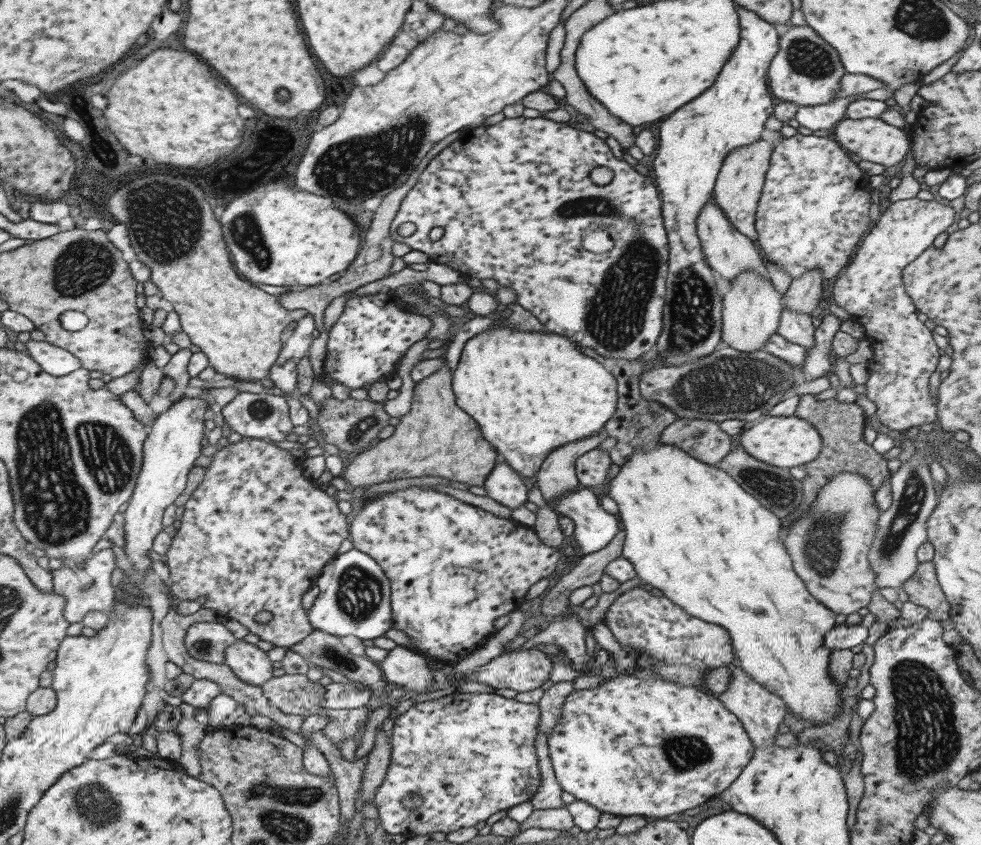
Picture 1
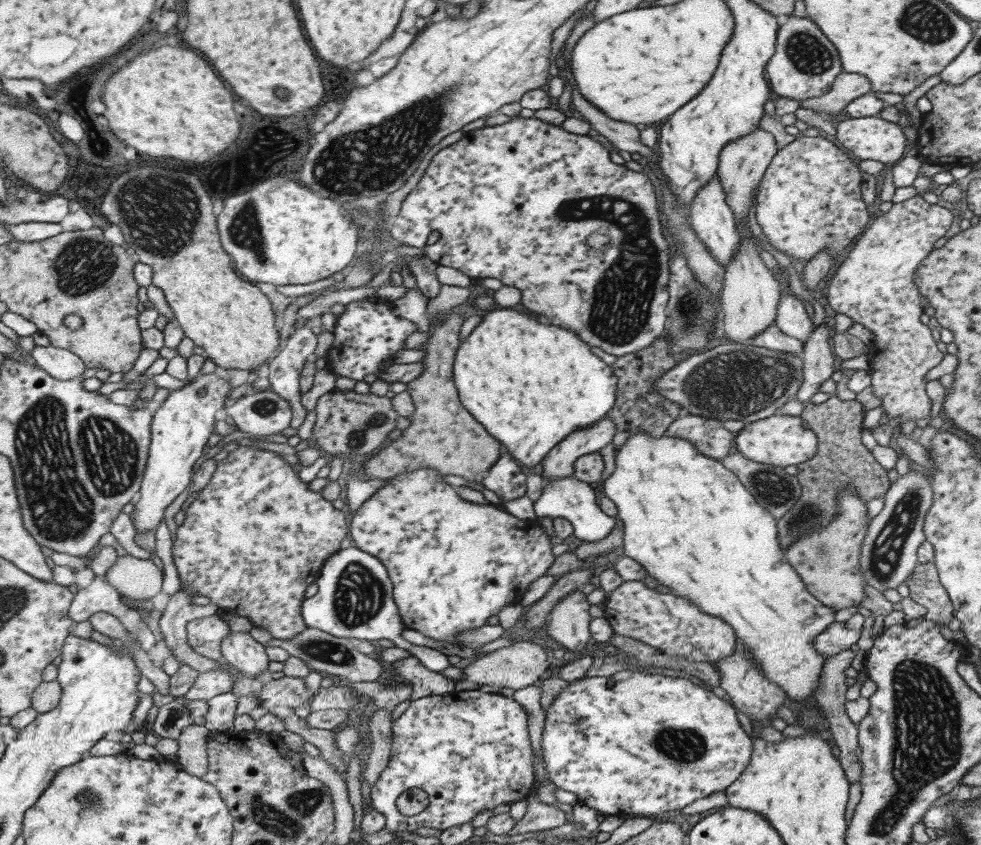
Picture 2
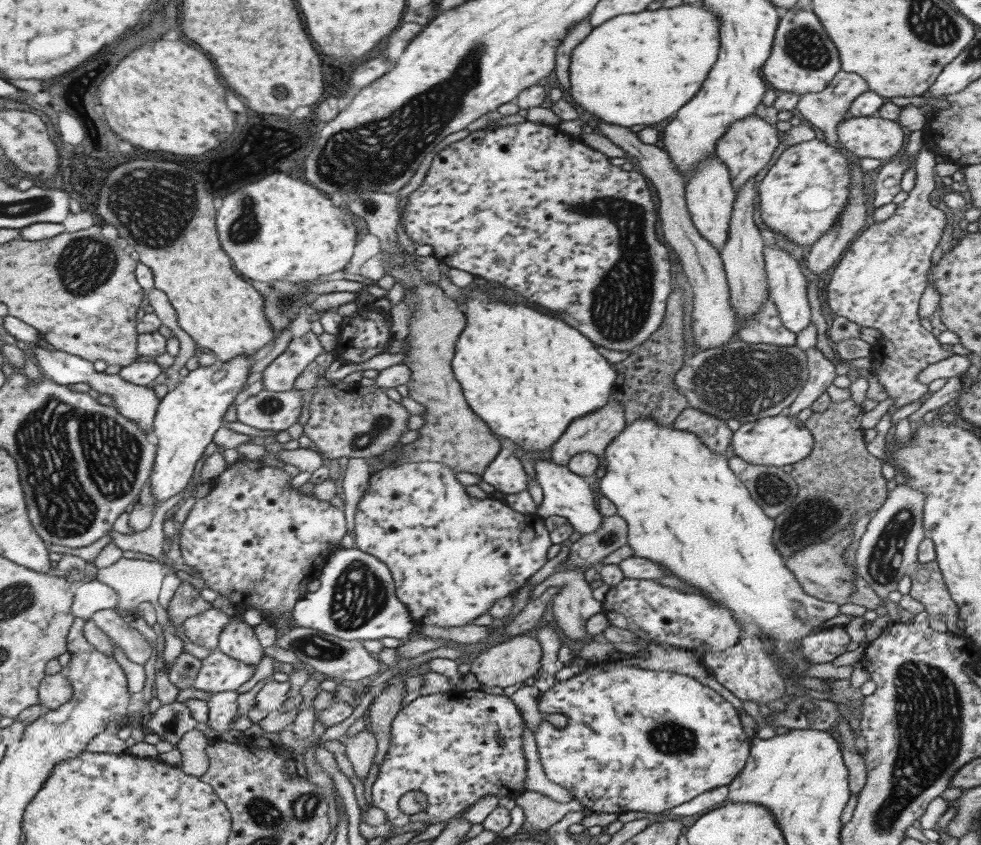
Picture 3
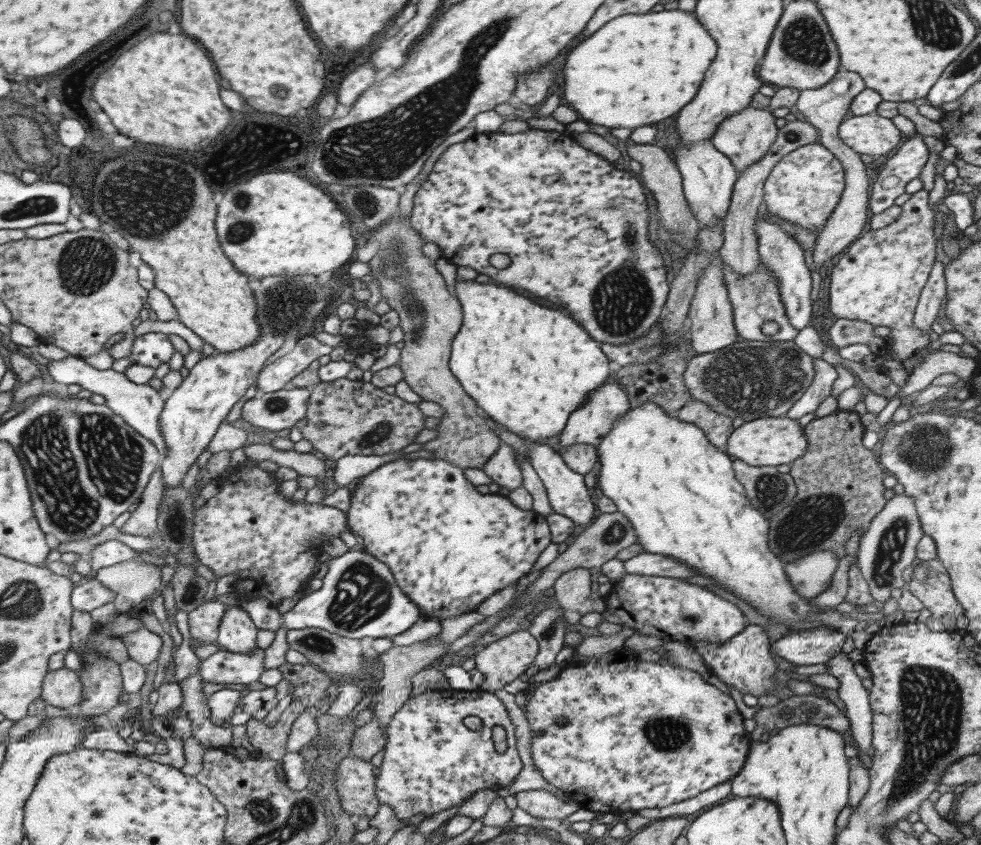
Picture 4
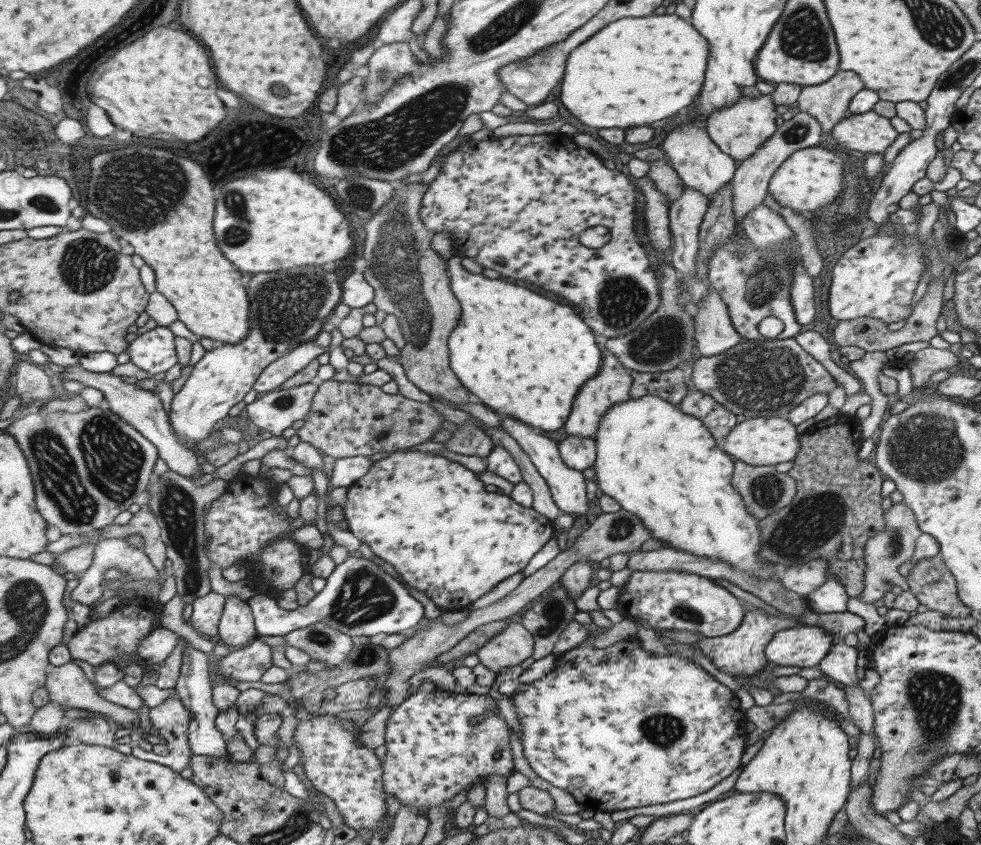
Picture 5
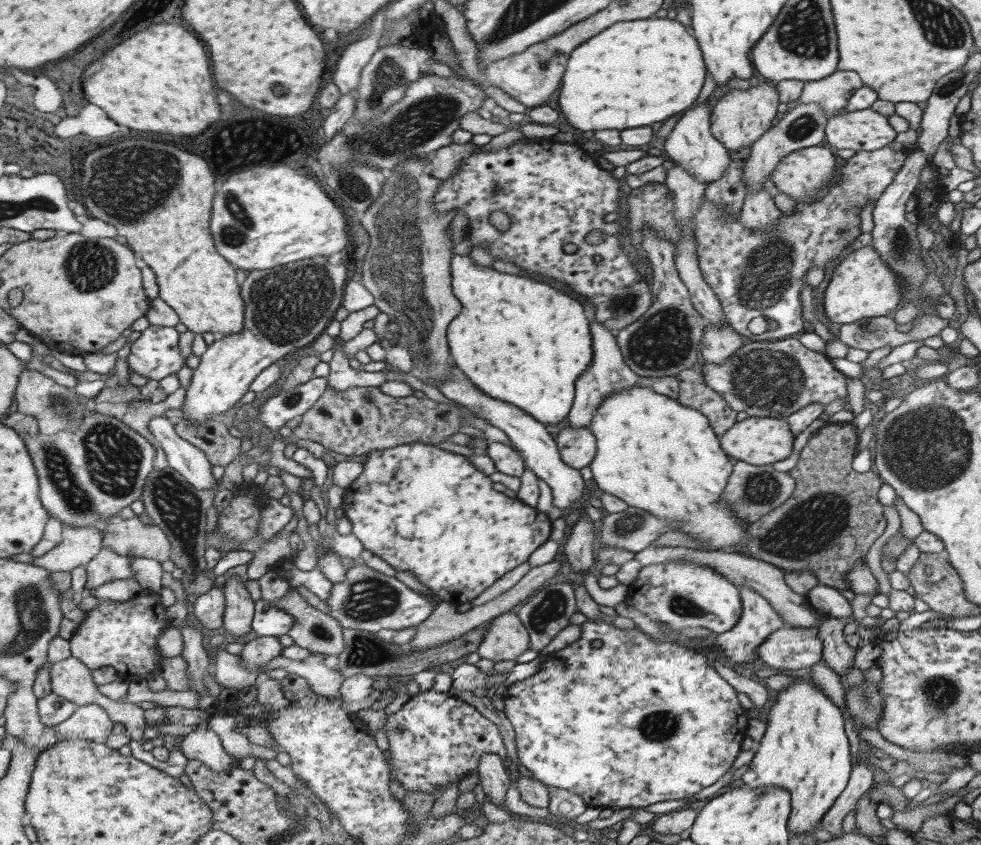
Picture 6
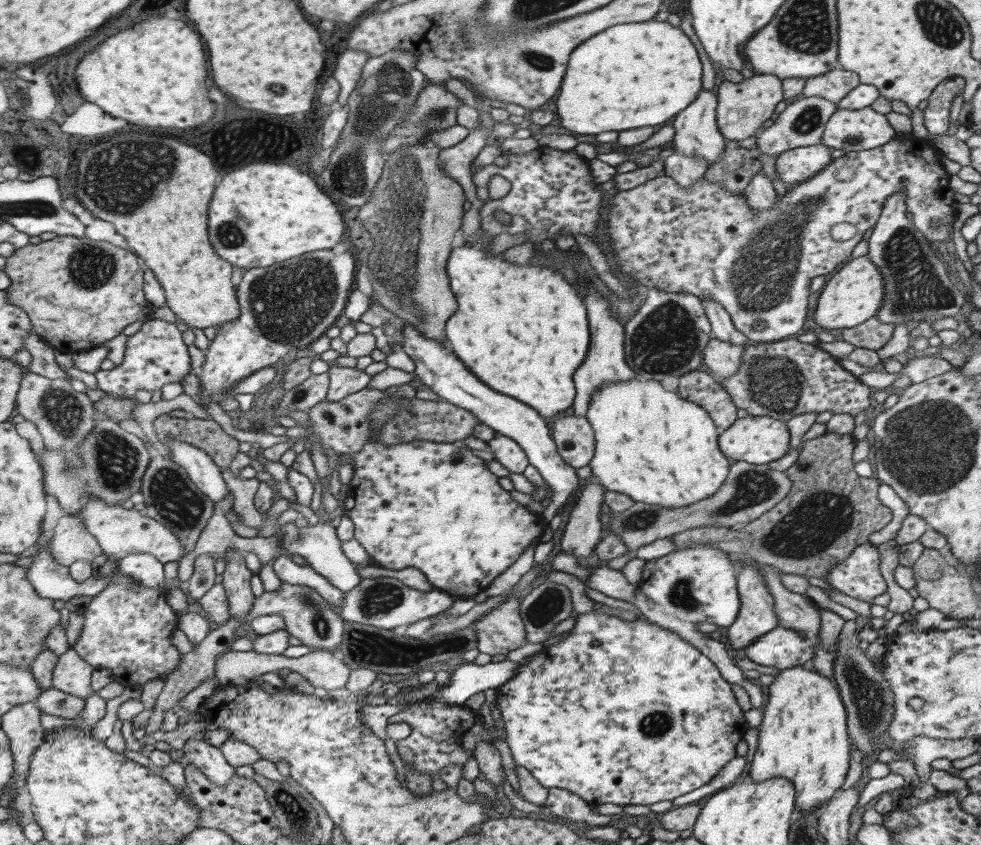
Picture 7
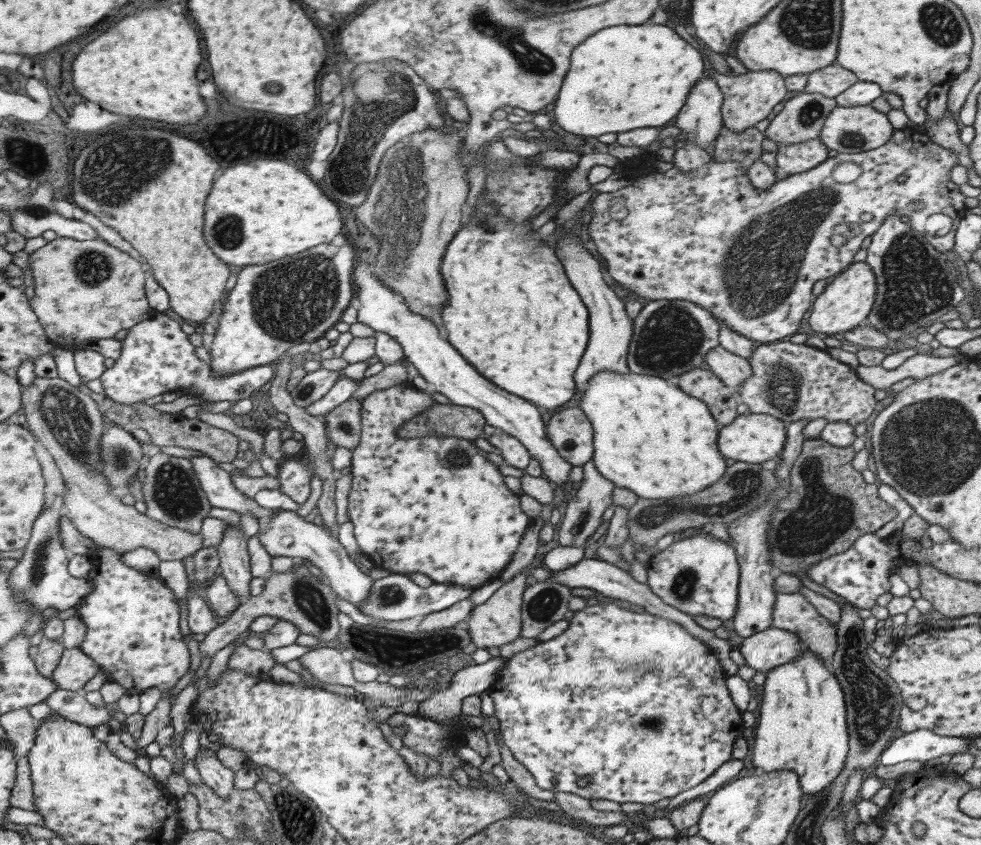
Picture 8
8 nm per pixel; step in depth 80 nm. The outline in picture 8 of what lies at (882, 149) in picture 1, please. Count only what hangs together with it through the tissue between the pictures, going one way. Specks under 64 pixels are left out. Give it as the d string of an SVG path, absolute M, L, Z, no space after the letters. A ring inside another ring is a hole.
M835 106L826 116L818 140L828 149L836 150L837 153L859 154L887 143L893 135L893 130L886 116L875 111L871 106Z

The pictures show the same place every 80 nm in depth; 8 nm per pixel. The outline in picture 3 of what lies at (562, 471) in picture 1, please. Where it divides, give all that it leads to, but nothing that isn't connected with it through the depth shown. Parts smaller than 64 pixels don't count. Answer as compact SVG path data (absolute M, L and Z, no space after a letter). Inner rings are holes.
M611 393L606 406L602 406L585 416L580 416L580 418L574 418L563 434L550 446L549 459L552 459L559 466L566 466L571 456L578 452L591 452L597 456L603 455L604 448L621 432L625 424L623 408L621 408L620 402L614 398L614 393Z

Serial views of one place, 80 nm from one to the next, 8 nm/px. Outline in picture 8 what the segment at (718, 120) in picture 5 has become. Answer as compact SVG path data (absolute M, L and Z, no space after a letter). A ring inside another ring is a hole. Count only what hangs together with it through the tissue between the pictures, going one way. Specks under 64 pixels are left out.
M715 70L710 71L711 78L717 83L722 95L721 119L723 127L733 133L741 133L763 119L772 112L773 107L779 104L787 89L784 77L772 70L747 71L741 75L723 75Z

